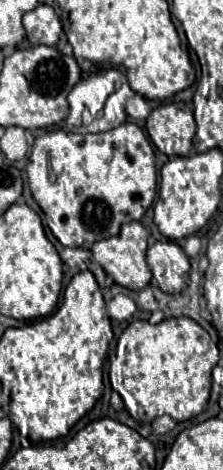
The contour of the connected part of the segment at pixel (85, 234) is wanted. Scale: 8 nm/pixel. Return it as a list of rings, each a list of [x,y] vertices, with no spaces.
[[[125,122],[119,128],[101,134],[73,134],[67,130],[45,132],[35,138],[29,162],[27,162],[29,188],[41,210],[53,236],[63,246],[91,246],[97,240],[109,238],[119,232],[127,222],[139,220],[153,204],[157,194],[157,168],[155,152],[137,124]]]

